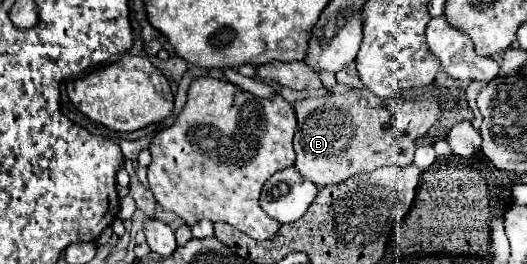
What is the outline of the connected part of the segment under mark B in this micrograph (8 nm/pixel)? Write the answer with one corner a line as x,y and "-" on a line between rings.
367,87
297,99
293,107
297,115
295,167
305,179
313,179
321,187
341,183
355,173
373,171
383,165
411,165
421,127
429,129
441,111
435,97
421,107
421,97
403,99
395,95
381,99

